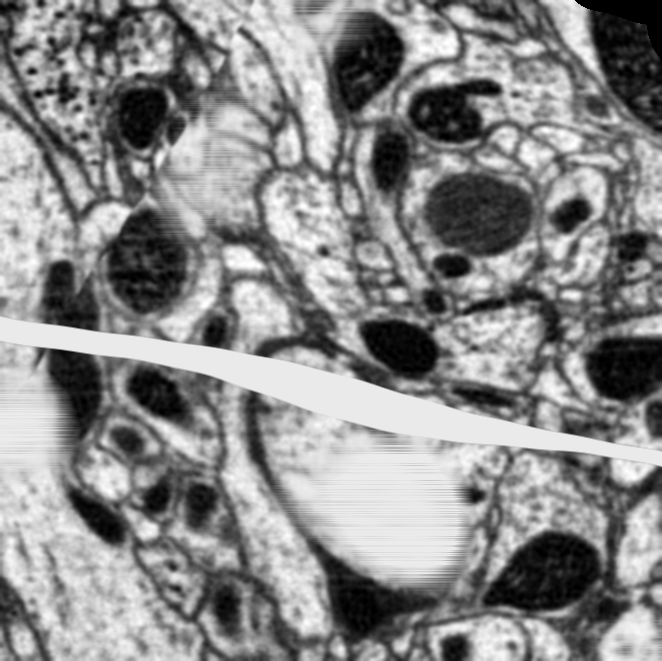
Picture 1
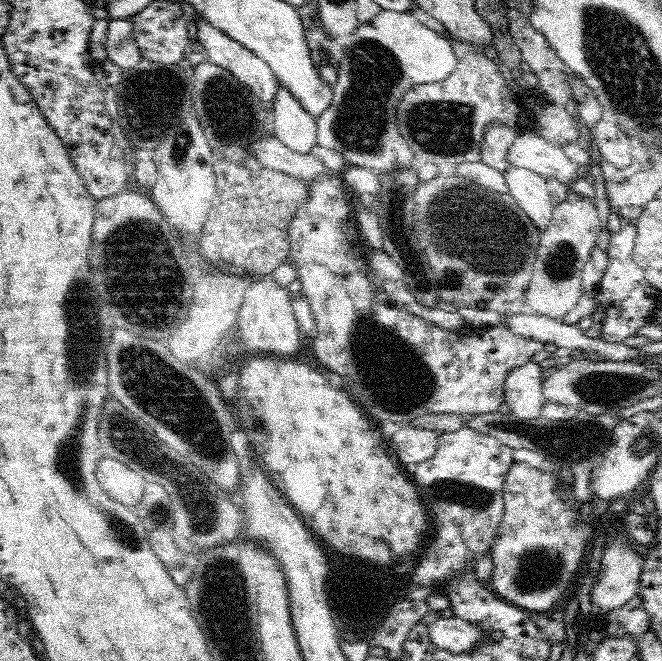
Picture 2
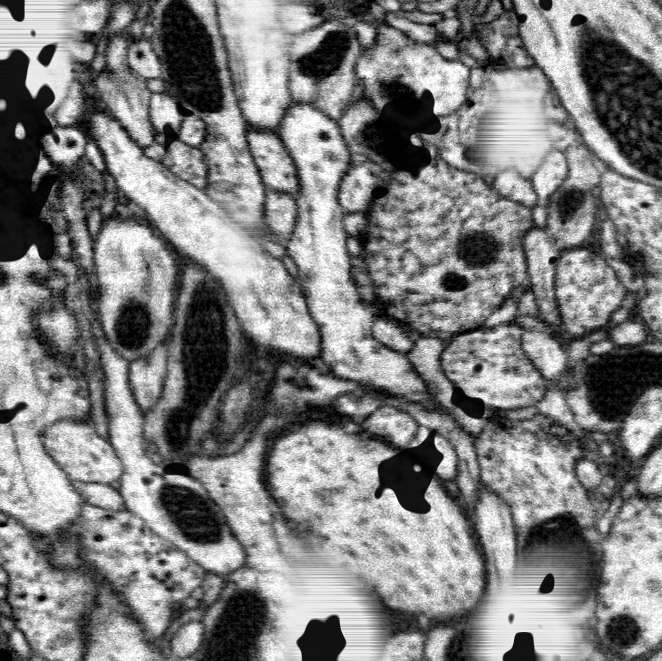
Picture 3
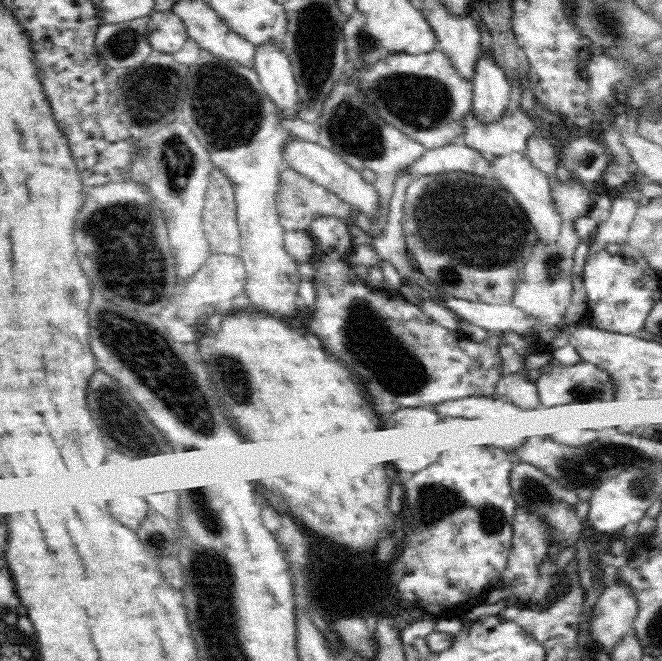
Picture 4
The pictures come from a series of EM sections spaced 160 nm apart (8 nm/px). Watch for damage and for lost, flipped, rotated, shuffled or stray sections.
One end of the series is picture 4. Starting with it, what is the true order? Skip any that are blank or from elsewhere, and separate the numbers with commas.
4, 2, 1, 3

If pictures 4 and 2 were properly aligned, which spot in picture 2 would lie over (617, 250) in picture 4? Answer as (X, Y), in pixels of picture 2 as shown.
(622, 266)

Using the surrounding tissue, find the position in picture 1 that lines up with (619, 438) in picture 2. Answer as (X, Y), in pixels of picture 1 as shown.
(631, 435)

